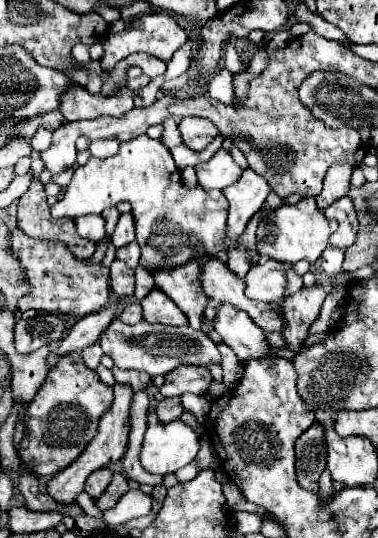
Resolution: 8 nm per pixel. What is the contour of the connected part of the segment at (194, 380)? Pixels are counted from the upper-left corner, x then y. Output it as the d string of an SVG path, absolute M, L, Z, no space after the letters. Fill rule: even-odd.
M178 366L176 370L164 374L164 380L166 382L160 386L162 396L182 396L186 392L204 394L212 376L204 366Z

